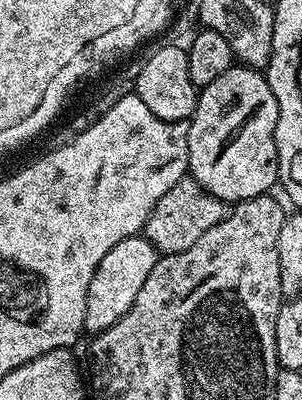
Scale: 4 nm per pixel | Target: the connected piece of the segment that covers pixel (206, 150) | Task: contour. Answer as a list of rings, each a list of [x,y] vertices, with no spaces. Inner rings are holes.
[[[232,67],[220,75],[220,79],[212,79],[212,83],[201,86],[198,94],[198,105],[190,118],[188,131],[189,176],[199,181],[202,188],[208,190],[213,197],[227,203],[247,201],[271,192],[270,189],[279,184],[278,156],[276,155],[276,119],[278,104],[276,95],[272,95],[272,87],[268,87],[265,76],[257,69],[249,67]]]

